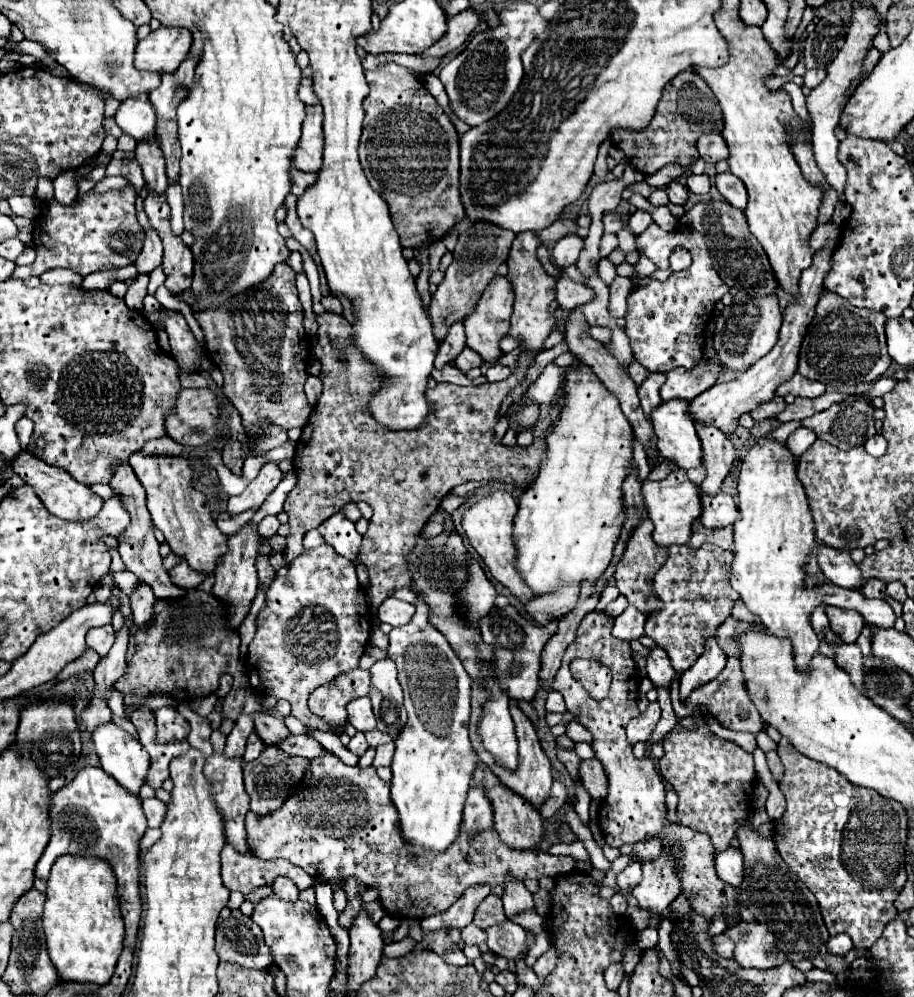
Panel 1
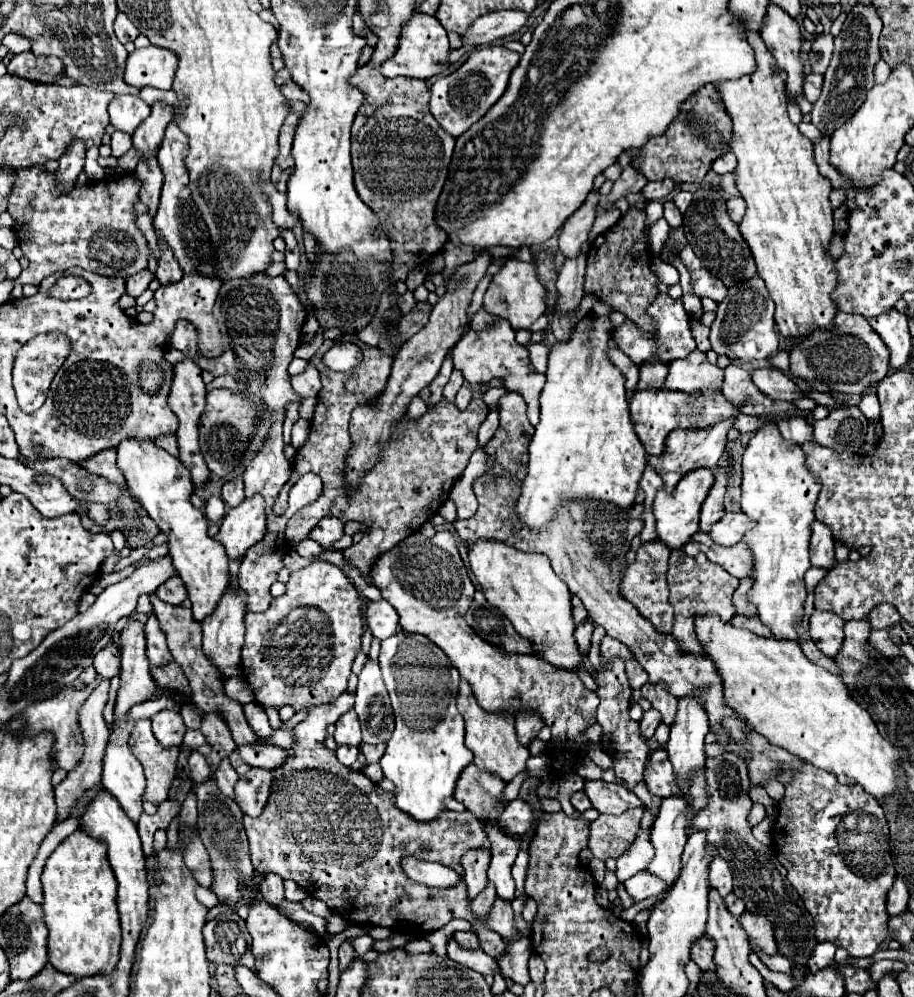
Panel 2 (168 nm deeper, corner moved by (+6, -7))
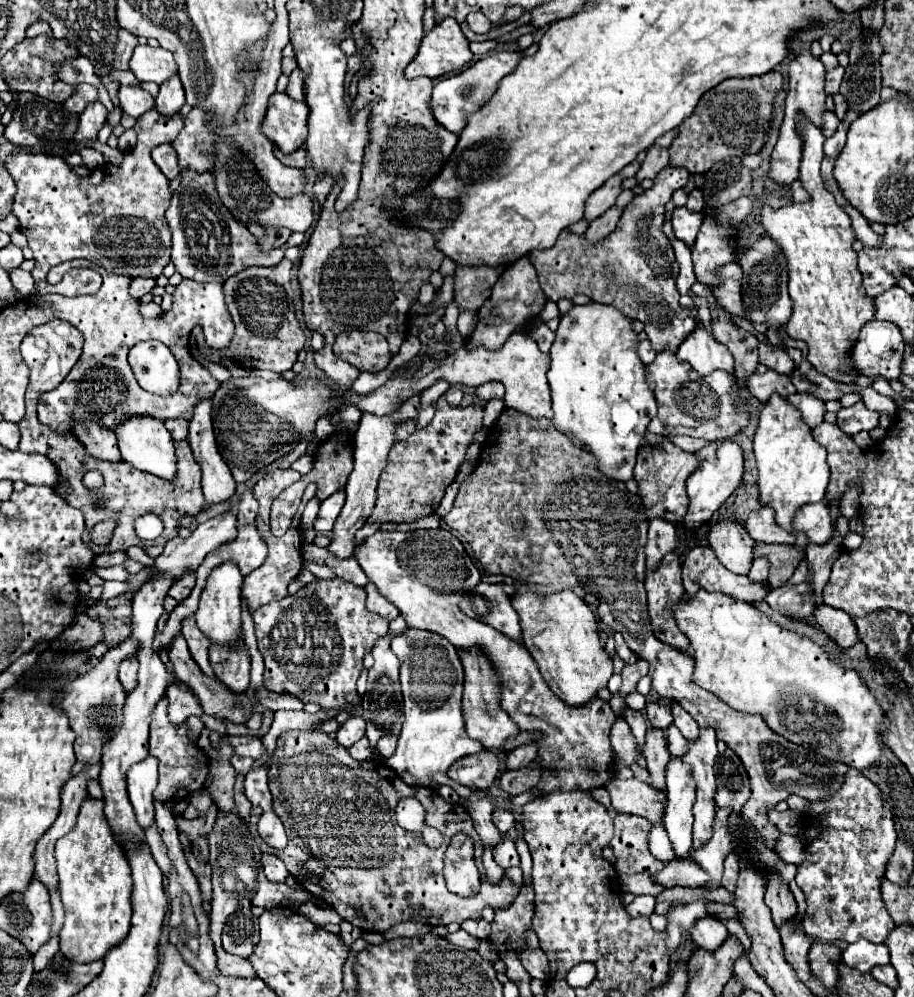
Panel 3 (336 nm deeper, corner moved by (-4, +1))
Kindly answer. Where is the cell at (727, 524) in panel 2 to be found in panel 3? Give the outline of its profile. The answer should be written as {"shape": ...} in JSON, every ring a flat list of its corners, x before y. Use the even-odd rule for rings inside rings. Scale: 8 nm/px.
{"shape":[[770,507,752,511,744,521,744,529,758,543,794,543,794,537,776,525,774,511]]}

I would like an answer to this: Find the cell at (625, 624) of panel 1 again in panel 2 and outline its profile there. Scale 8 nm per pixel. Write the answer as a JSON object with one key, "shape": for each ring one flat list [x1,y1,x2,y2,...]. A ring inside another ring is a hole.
{"shape":[[604,637,604,639,602,639,600,655,602,655,602,659,604,659,604,667,606,667,606,669,610,667,610,663,612,663,614,659,624,659,624,661,626,661,626,659,632,659,632,653,628,651,628,647,626,647,624,643,612,639,612,637]]}

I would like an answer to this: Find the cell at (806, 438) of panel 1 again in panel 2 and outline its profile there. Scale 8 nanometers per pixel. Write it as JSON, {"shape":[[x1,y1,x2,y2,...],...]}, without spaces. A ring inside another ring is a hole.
{"shape":[[798,415,784,417,778,421,778,429,784,439,790,439,798,445,812,441,812,425,804,417,798,417]]}

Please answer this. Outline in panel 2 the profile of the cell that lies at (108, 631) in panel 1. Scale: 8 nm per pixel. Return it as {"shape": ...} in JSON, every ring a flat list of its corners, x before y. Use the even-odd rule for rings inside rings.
{"shape":[[106,645,102,651,96,653,94,657,94,667,96,667,96,673,102,677,102,679,112,679,120,673,120,653,118,653,118,647,116,645]]}

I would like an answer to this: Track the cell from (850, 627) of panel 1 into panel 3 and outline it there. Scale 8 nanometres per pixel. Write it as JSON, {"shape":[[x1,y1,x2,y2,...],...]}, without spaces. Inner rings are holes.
{"shape":[[818,605,814,611,814,619,820,625,820,629,842,649,852,647,858,641,858,631,850,615,844,611,838,611,830,605]]}

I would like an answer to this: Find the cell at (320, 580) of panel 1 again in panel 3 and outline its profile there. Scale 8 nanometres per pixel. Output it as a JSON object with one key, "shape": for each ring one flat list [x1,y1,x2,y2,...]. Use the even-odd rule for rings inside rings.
{"shape":[[334,577,316,579,302,587,296,595,288,595,280,601,258,607,252,617,258,649,264,653,264,687,276,693,290,693,296,699,302,699,302,703,316,703,322,709,340,709,346,703,360,701,356,681,362,671,362,659,366,651,370,651,374,643,388,633,388,621,366,611,364,601,364,587]]}

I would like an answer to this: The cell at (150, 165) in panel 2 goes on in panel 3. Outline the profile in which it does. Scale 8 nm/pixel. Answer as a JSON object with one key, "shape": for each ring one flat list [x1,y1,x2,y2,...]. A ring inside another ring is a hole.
{"shape":[[158,145,156,149,152,149,152,159,158,165,158,169,172,181,180,175,178,169,178,155,172,149,172,145]]}

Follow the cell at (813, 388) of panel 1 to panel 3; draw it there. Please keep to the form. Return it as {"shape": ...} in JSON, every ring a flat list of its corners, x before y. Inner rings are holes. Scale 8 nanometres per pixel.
{"shape":[[762,343,758,347,758,359,762,365,766,365,768,369,780,373,780,375,792,375,794,371,794,361,788,357,788,353,784,349,778,347,770,347,766,343]]}

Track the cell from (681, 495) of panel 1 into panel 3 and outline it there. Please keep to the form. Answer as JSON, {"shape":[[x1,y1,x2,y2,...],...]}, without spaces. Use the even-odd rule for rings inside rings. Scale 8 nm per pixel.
{"shape":[[716,441,704,447,704,467,696,469,690,475,690,505,688,511,678,523,682,529,696,529,712,519,712,515,718,511,718,507,734,493,734,489,740,485,744,473,744,459,742,449,734,441]]}

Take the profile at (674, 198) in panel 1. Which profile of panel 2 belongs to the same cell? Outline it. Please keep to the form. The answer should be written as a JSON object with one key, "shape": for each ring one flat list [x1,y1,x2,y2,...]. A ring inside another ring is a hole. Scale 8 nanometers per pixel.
{"shape":[[672,201,664,203,664,219,668,221,670,229,678,229,682,225,682,213,676,209,676,205]]}

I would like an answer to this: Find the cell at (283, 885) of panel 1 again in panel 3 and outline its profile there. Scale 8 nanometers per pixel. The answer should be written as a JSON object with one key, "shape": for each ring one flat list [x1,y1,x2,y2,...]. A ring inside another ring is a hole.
{"shape":[[262,853,262,867,264,867,264,875,272,883,284,883,288,879,288,875,290,875,284,861,270,855,270,853]]}

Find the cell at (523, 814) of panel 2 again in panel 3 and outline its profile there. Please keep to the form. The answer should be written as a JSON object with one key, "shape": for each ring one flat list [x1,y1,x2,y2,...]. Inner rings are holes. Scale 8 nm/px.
{"shape":[[496,809,496,811,494,811,494,815,492,815,492,819,494,819,496,827,498,827,502,833,506,833,506,831,510,831,510,829,514,829,514,827,516,827,516,815,514,815,512,811]]}

